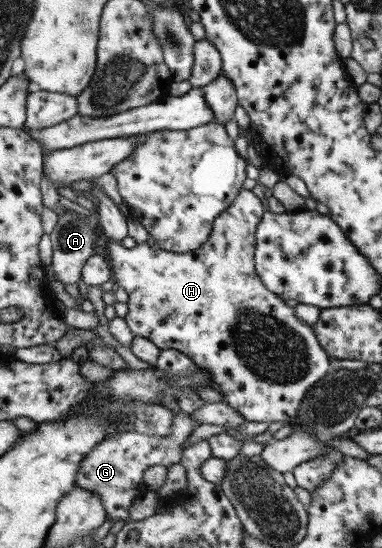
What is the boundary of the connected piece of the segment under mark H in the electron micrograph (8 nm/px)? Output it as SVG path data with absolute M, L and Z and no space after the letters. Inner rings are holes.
M241 190L241 195L237 196L233 205L229 207L219 219L216 220L212 235L208 241L199 249L187 253L175 253L160 247L151 247L151 245L137 244L135 249L127 249L122 243L117 241L106 241L104 243L105 255L108 259L111 269L114 271L116 279L115 285L123 287L129 295L129 313L126 320L135 336L147 337L154 341L162 350L178 349L185 355L188 355L197 366L207 368L213 375L214 381L218 384L219 391L223 394L230 407L237 412L241 412L244 418L249 422L280 422L285 423L286 420L295 417L308 391L324 377L328 376L331 367L329 354L325 351L324 346L318 340L315 327L309 325L306 321L296 316L294 307L289 307L285 303L284 297L269 291L265 287L264 281L256 270L256 233L260 221L265 216L265 205L261 198L257 197L251 190Z

